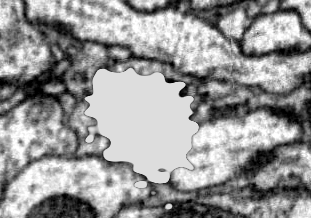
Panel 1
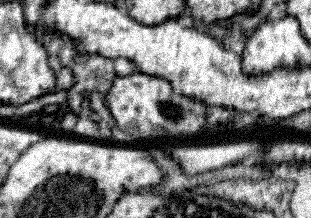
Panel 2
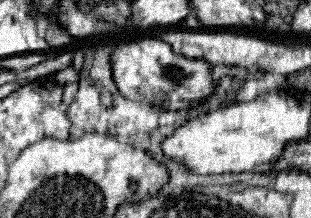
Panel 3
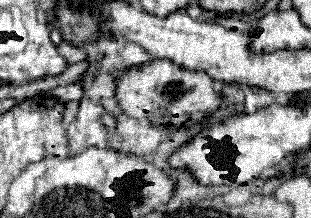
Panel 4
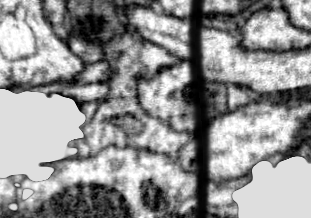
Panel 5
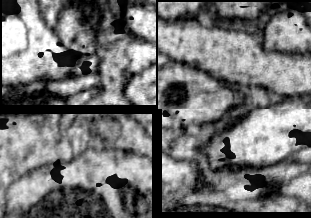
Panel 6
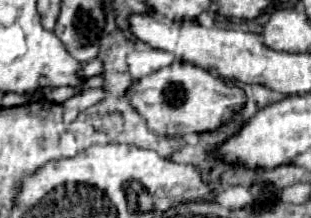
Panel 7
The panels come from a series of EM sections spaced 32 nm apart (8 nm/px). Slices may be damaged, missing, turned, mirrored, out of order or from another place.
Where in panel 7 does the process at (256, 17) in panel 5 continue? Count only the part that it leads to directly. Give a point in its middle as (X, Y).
(287, 31)

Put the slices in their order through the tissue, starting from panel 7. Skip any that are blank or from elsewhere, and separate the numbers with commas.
7, 6, 5, 4, 3, 2, 1

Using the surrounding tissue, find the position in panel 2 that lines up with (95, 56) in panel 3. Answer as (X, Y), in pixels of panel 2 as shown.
(94, 94)

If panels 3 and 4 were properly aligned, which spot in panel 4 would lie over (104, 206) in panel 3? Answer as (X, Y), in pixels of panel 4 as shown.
(104, 217)

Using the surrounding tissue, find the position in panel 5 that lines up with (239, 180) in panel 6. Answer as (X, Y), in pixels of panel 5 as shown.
(219, 186)

